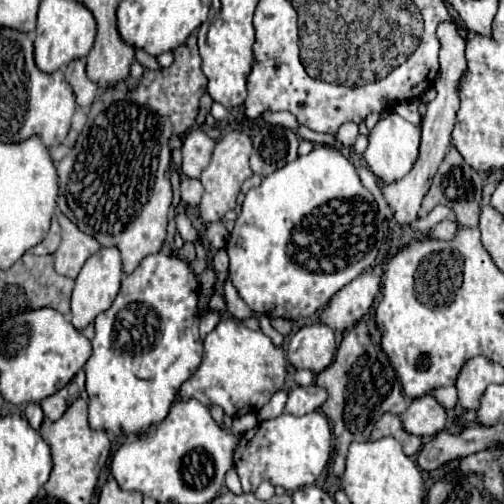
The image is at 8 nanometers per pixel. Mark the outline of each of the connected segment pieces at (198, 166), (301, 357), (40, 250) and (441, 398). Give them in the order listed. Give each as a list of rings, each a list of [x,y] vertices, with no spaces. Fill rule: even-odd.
[[[192,128],[182,142],[182,174],[188,178],[200,178],[200,172],[210,164],[212,150],[214,140],[210,140],[204,130]]]
[[[310,324],[300,328],[288,342],[286,356],[296,368],[308,368],[314,374],[326,370],[336,354],[336,337],[333,330],[322,324]]]
[[[52,218],[48,236],[38,246],[34,246],[32,252],[34,254],[54,254],[58,250],[58,246],[60,246],[60,226],[58,226],[58,220]]]
[[[454,386],[438,388],[438,390],[434,390],[434,398],[436,398],[446,410],[452,410],[452,408],[456,406],[456,400],[458,400],[458,396],[456,396],[456,388],[454,388]]]

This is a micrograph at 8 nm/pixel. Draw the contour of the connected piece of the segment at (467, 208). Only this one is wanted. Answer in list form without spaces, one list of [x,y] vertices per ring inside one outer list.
[[[452,146],[450,152],[446,154],[444,162],[440,164],[440,168],[436,170],[434,174],[434,180],[432,180],[432,188],[428,190],[428,194],[424,196],[424,202],[422,202],[422,208],[418,212],[420,218],[424,218],[434,206],[438,204],[444,204],[448,206],[454,216],[458,218],[458,222],[462,226],[478,226],[478,216],[480,216],[480,202],[482,202],[482,186],[484,186],[484,180],[480,178],[480,174],[470,168],[462,156],[458,154],[458,150]]]

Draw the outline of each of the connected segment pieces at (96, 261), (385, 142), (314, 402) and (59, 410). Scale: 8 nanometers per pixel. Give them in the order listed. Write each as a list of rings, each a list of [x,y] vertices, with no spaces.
[[[102,248],[98,254],[86,260],[84,268],[76,278],[76,286],[72,292],[72,326],[76,330],[84,330],[88,324],[94,322],[94,318],[100,312],[106,312],[112,306],[120,290],[120,278],[122,278],[122,266],[120,266],[118,248]]]
[[[390,114],[384,120],[378,120],[378,124],[370,132],[370,144],[368,150],[364,152],[364,158],[368,162],[368,168],[386,184],[402,180],[414,166],[418,158],[418,148],[420,148],[420,130],[404,120],[398,114]]]
[[[310,384],[306,388],[298,386],[288,394],[288,402],[286,402],[286,410],[290,414],[308,414],[318,410],[328,398],[328,392],[324,388],[320,388],[318,384]]]
[[[74,382],[68,384],[68,386],[64,386],[64,388],[58,390],[56,394],[52,394],[50,398],[46,398],[46,400],[40,402],[44,414],[46,414],[50,420],[58,420],[58,418],[66,412],[66,408],[68,408],[72,396],[76,394],[72,388],[74,388]]]

